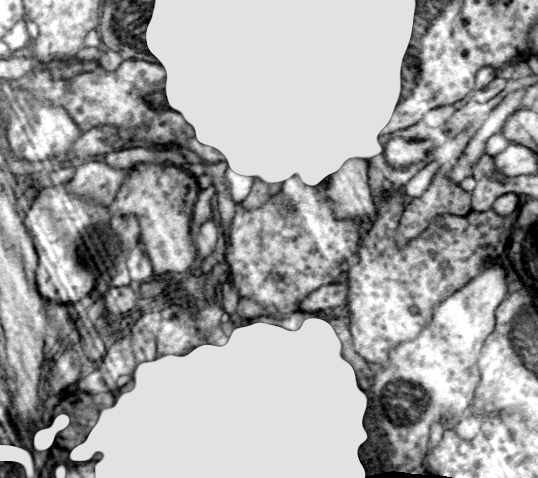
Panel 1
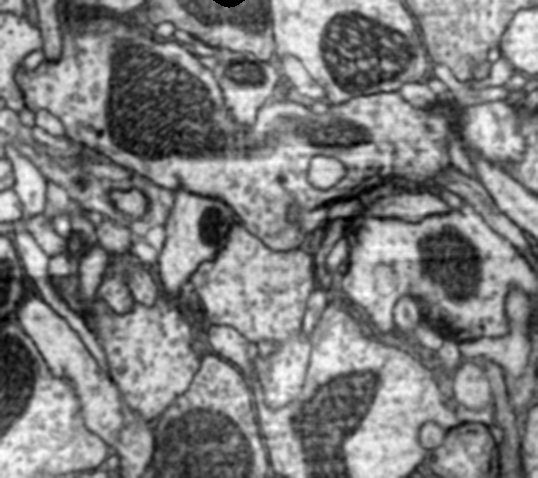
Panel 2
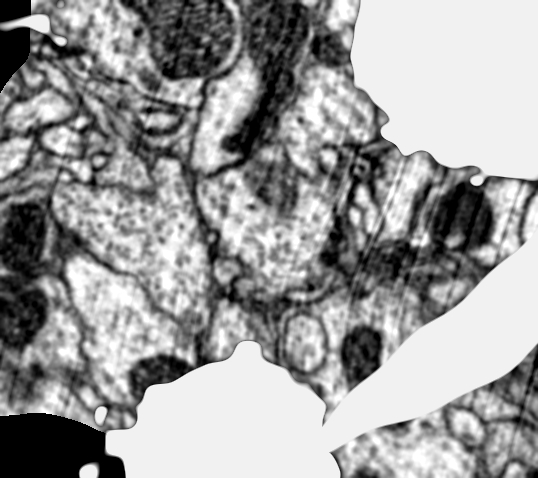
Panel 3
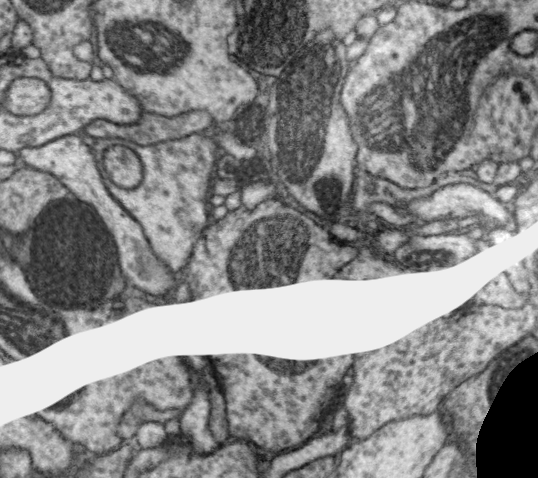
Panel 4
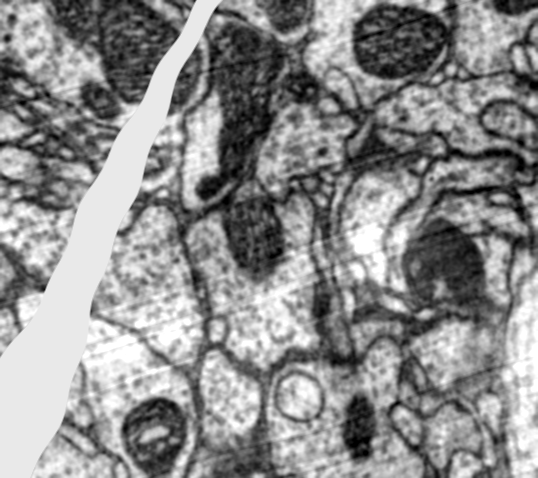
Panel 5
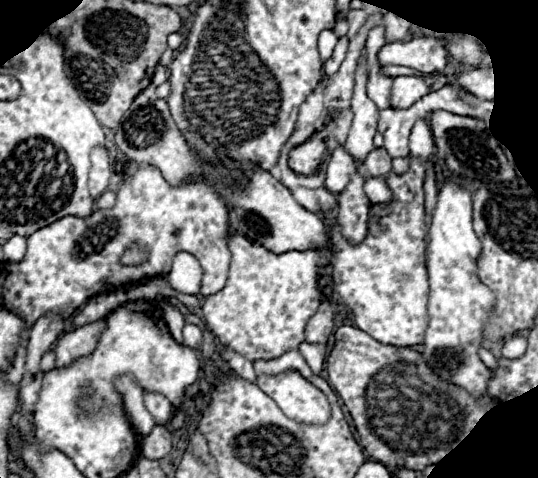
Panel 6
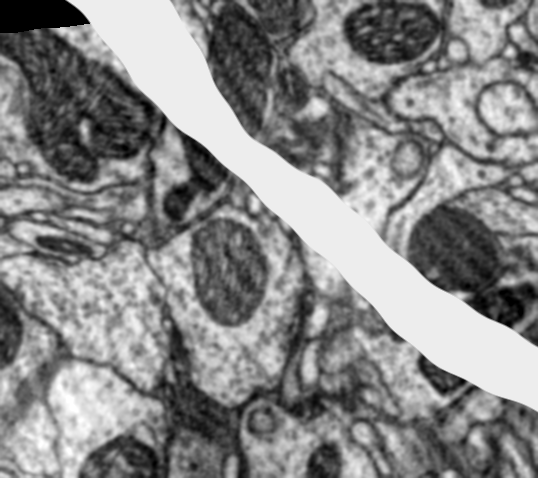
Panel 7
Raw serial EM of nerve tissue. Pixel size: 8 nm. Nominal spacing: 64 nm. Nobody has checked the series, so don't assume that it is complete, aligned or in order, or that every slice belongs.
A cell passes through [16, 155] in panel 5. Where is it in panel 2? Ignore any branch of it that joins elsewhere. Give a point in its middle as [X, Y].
[6, 208]

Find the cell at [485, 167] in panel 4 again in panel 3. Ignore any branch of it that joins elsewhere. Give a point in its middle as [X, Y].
[72, 62]

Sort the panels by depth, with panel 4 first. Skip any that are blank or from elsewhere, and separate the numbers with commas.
4, 7, 5, 3, 1, 6, 2

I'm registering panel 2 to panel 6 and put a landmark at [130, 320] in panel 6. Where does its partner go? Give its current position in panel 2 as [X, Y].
[370, 220]

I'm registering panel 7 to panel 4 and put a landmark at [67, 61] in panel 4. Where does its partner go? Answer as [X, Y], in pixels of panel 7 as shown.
[470, 58]

